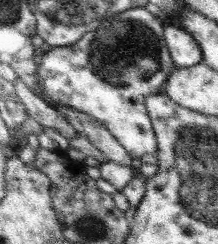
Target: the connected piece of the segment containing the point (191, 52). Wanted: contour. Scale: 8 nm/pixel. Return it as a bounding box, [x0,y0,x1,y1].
[164,25,202,67]

